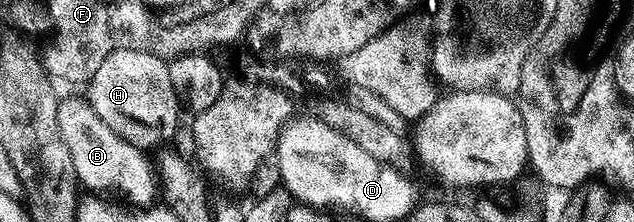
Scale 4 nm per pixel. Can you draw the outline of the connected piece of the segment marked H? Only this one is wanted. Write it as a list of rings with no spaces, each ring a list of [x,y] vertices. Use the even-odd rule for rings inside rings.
[[[113,51],[86,86],[85,96],[91,109],[97,111],[121,139],[144,151],[165,144],[179,125],[181,106],[169,79],[169,64],[145,51]]]

